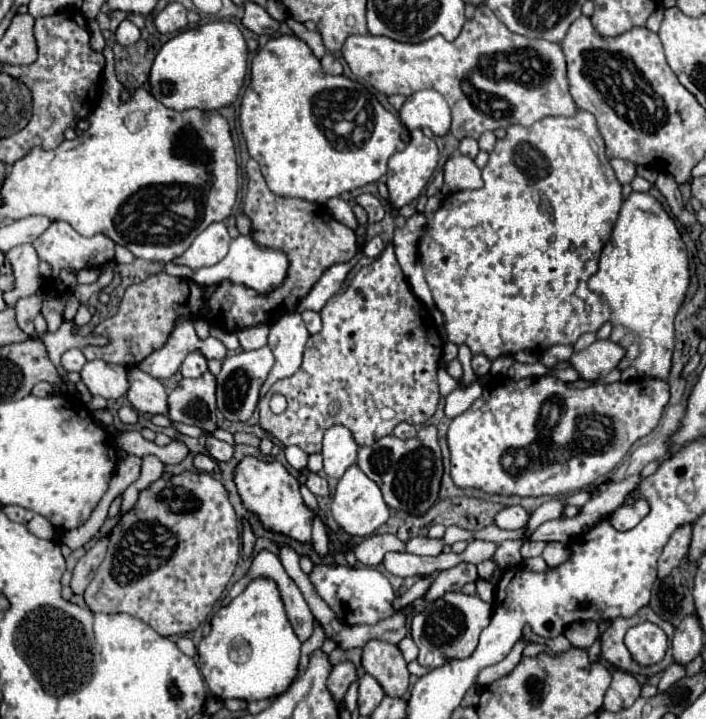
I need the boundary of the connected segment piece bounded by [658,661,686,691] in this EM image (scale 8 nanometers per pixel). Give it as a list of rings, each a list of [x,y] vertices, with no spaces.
[[[672,663],[664,673],[662,673],[662,679],[660,679],[660,683],[658,683],[658,691],[664,691],[664,689],[668,689],[672,683],[676,683],[678,679],[682,679],[686,675],[686,669],[684,669],[684,665],[680,665],[680,663]]]

